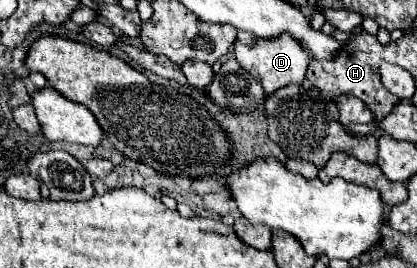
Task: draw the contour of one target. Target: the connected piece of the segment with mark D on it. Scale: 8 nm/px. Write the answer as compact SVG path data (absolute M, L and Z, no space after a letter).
M278 36L278 40L256 40L252 46L236 40L234 50L236 50L238 64L264 86L266 94L272 94L286 84L300 84L306 76L308 62L310 62L308 52L290 36Z

